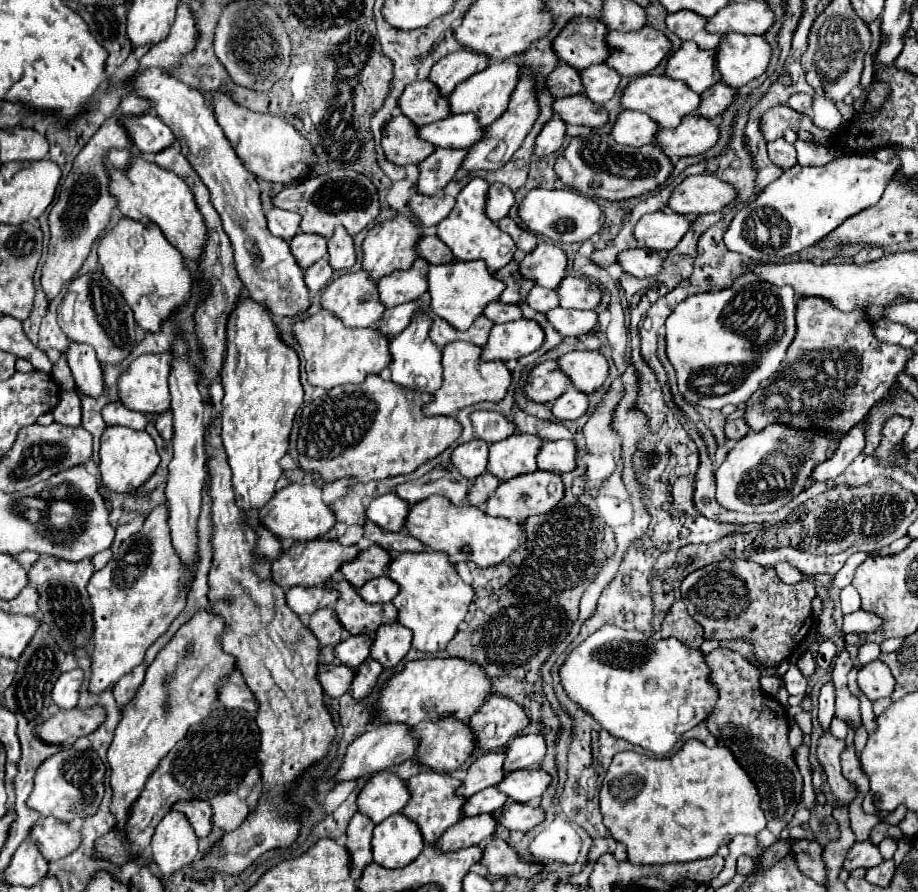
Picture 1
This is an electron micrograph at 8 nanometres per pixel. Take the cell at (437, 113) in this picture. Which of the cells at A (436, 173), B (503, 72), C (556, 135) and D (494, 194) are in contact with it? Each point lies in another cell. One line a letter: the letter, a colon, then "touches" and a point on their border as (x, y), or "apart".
A: apart
B: touches (449, 105)
C: apart
D: apart

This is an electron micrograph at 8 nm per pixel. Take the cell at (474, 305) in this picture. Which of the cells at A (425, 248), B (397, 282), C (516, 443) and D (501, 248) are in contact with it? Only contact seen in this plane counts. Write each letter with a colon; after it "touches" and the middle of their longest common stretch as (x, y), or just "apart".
A: touches (442, 263)
B: touches (427, 280)
C: apart
D: touches (477, 259)

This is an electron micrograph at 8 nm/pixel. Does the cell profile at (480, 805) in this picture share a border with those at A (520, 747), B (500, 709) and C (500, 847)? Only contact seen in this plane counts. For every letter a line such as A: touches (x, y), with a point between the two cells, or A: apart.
A: apart
B: apart
C: apart

